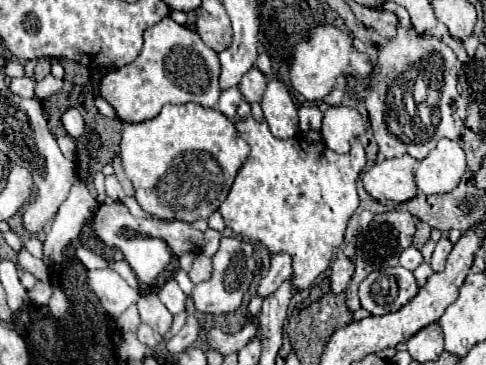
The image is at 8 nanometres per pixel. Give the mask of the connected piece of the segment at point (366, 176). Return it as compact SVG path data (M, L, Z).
M408 154L400 158L380 160L368 172L362 174L366 192L376 200L406 202L416 196L418 188L414 184L416 160Z

